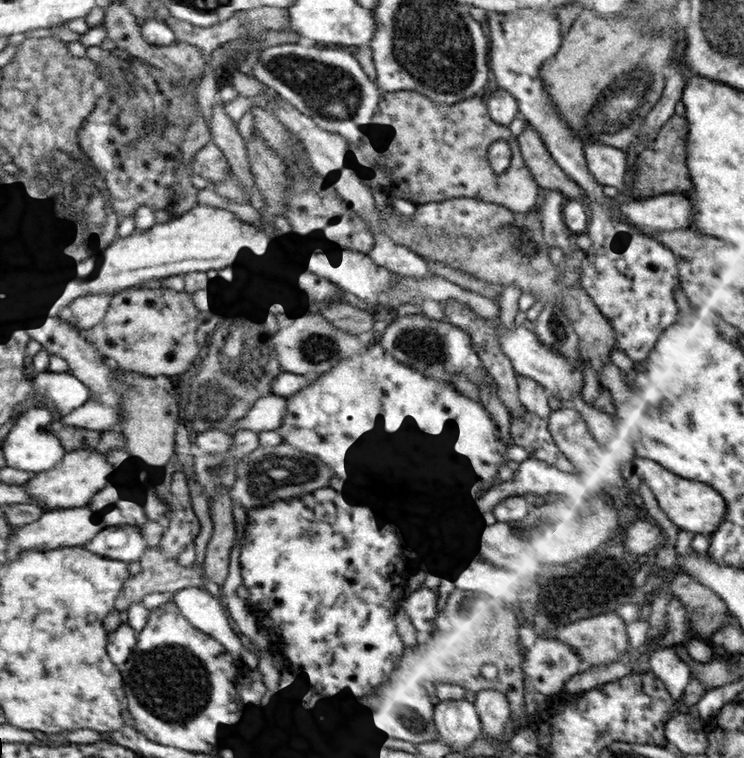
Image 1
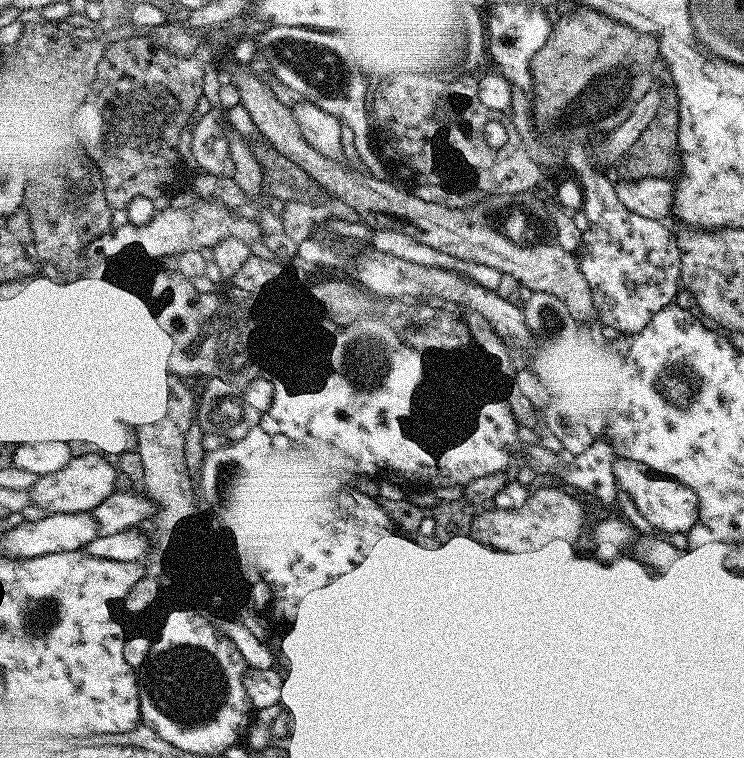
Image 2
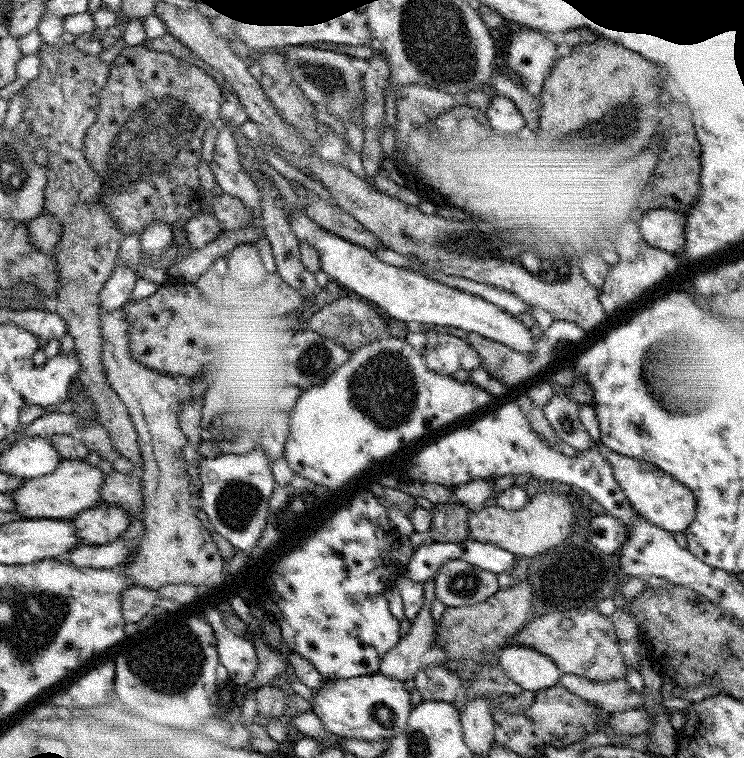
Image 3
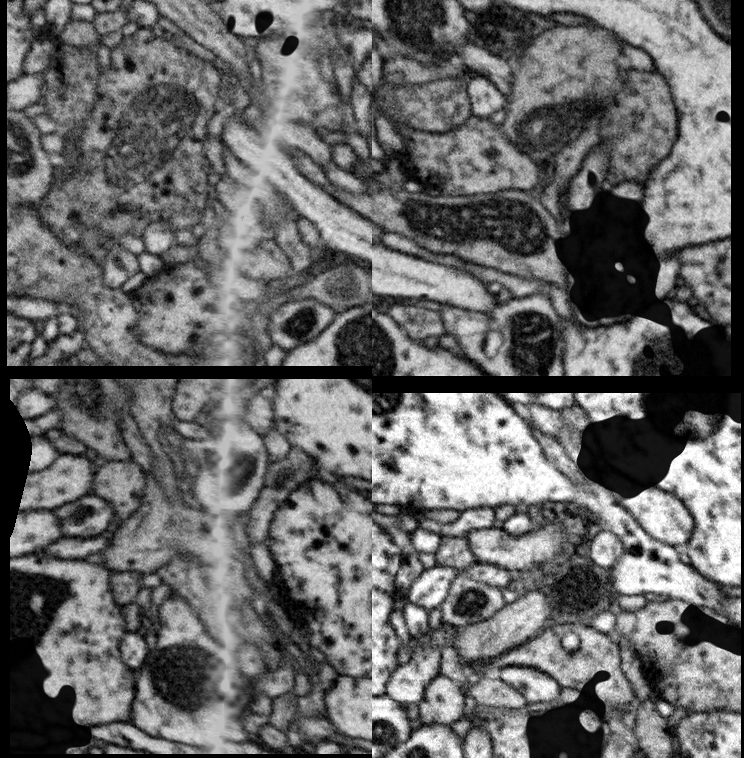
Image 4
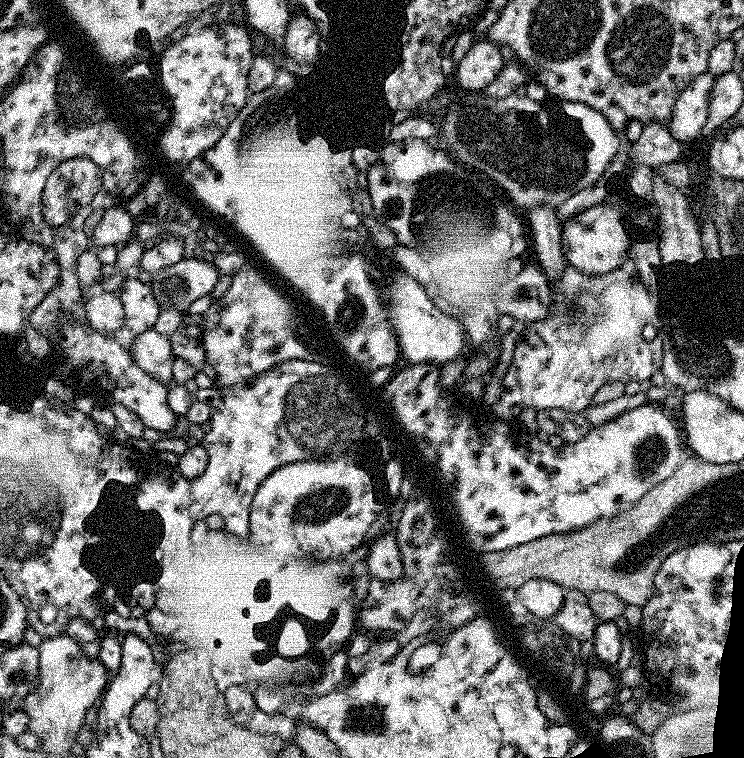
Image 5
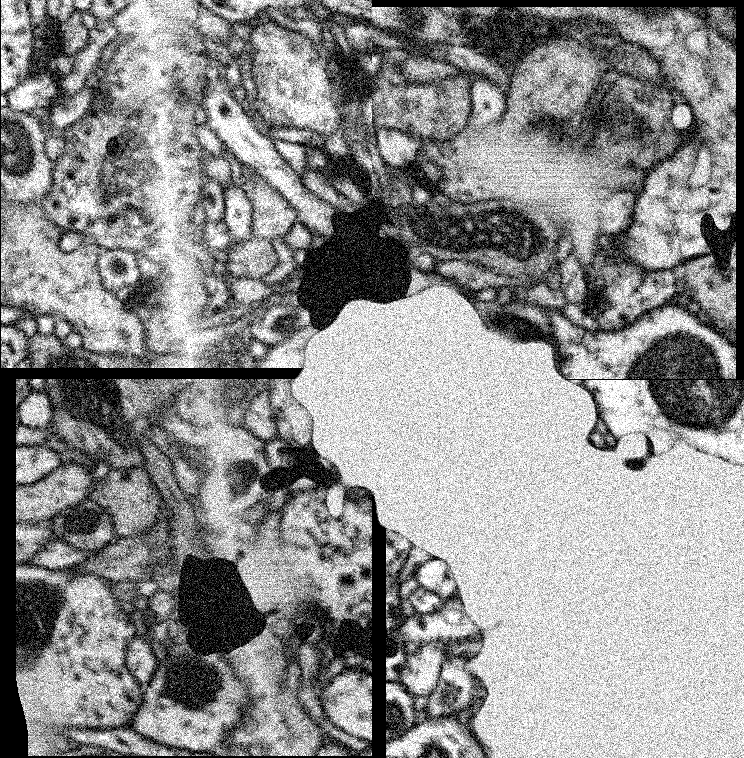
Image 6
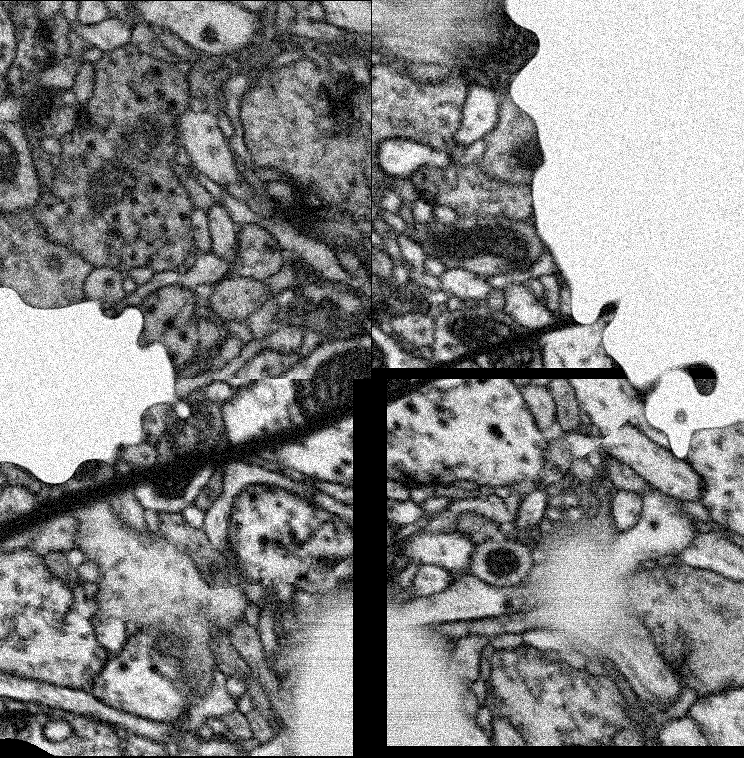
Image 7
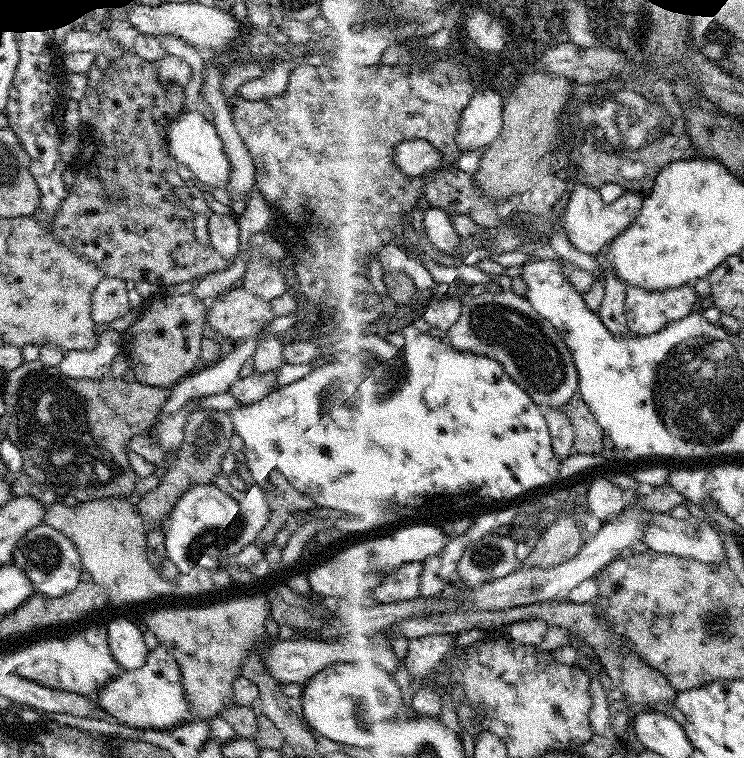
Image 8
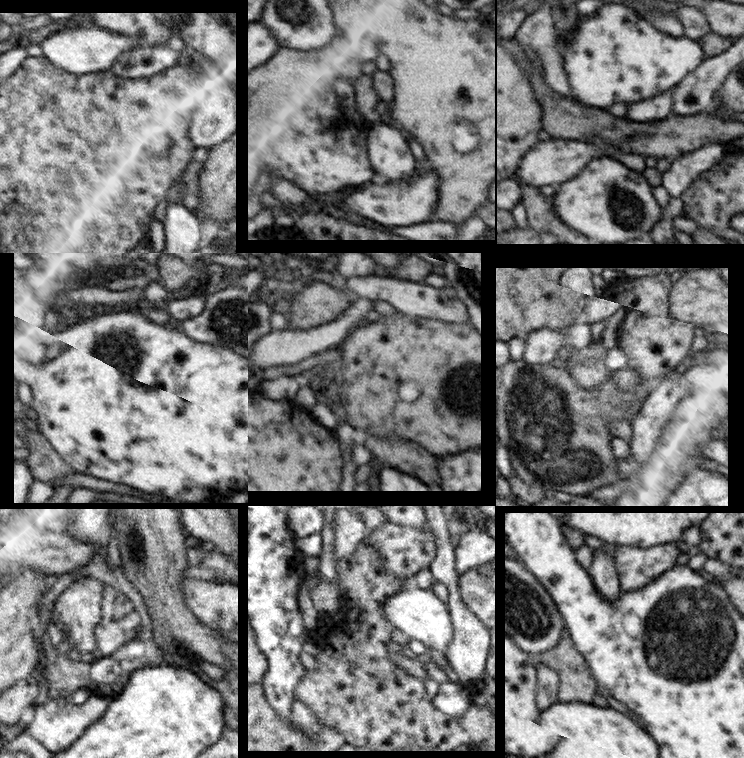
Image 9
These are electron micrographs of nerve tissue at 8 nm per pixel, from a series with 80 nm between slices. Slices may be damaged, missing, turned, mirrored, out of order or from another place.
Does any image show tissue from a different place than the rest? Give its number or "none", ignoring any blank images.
5

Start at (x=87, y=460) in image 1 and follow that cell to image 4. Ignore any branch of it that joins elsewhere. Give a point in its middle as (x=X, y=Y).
(x=72, y=480)

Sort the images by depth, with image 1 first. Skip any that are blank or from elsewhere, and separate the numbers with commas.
1, 2, 3, 4, 6, 7, 8, 9

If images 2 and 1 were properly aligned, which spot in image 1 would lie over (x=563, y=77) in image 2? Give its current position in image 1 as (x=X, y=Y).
(x=566, y=95)

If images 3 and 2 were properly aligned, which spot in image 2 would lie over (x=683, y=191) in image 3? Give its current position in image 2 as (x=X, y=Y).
(x=660, y=160)

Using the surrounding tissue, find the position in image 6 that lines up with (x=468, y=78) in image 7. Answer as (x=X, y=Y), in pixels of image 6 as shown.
(x=472, y=70)

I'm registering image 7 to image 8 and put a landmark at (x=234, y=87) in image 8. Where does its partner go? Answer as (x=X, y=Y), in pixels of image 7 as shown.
(x=230, y=77)

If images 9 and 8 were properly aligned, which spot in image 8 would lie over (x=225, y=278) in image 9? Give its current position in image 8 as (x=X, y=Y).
(x=479, y=285)

